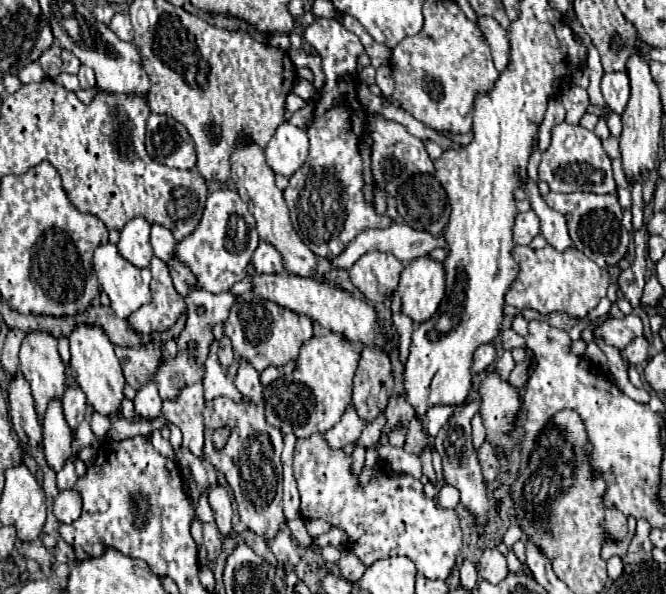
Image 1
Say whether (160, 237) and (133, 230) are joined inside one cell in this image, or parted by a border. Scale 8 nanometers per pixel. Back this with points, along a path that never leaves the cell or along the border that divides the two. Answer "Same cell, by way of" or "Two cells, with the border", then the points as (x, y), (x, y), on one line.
Two cells, with the border (151, 224), (150, 243), (153, 249), (153, 256)

